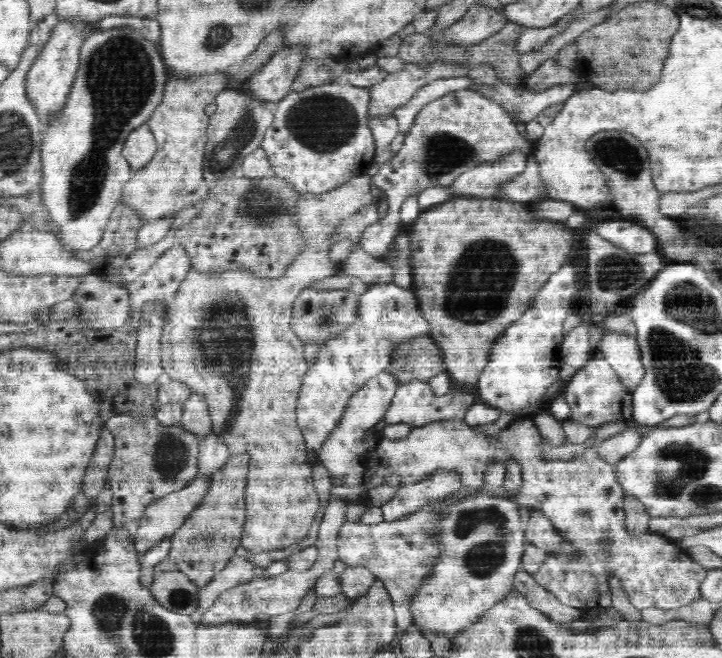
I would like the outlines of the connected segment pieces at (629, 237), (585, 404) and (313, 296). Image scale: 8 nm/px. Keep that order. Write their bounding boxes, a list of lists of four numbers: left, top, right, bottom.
[[596,219,659,254],[562,356,636,430],[290,287,358,343]]

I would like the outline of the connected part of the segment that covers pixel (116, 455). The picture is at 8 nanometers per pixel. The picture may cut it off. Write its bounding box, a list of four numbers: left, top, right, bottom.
[108,416,200,538]

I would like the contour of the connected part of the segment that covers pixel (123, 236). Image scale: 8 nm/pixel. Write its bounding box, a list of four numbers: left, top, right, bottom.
[66,200,148,289]

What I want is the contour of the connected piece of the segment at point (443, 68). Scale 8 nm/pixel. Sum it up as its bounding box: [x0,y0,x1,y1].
[368,56,472,122]

